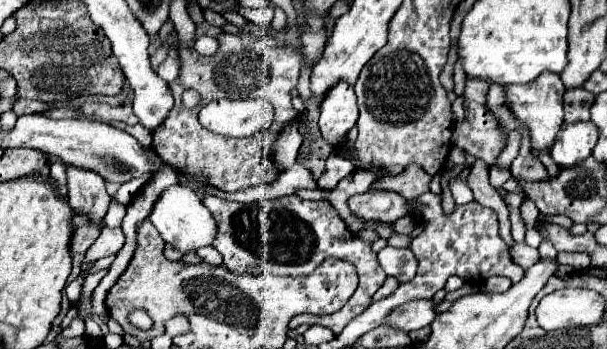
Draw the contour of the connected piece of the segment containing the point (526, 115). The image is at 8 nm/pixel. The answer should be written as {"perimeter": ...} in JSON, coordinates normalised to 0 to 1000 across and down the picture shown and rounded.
{"perimeter":[[[893,212],[886,229],[873,241],[847,241],[847,246],[827,246],[834,258],[834,287],[840,304],[840,321],[847,327],[850,350],[867,361],[873,378],[873,424],[876,447],[886,453],[893,436],[903,436],[906,418],[913,418],[916,384],[929,355],[929,315],[926,315],[926,269],[929,269],[929,241],[919,212]]]}

